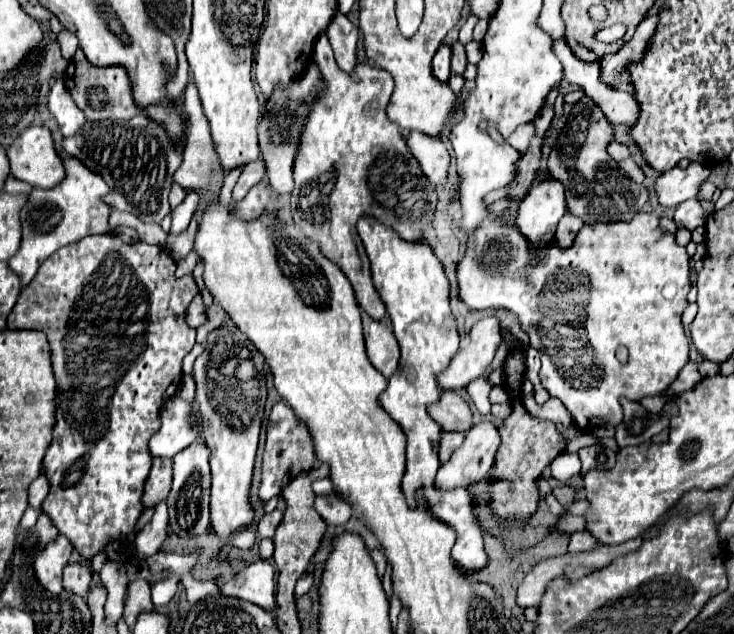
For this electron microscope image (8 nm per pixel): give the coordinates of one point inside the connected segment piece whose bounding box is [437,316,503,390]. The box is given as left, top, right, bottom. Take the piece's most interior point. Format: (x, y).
(485, 336)

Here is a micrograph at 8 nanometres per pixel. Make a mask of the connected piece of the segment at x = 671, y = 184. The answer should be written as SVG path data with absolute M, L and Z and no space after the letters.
M695 162L687 170L675 166L675 168L663 172L655 180L655 186L653 186L659 204L667 206L667 208L675 208L689 198L697 198L699 186L703 180L707 180L709 172L711 170L707 166L701 166Z

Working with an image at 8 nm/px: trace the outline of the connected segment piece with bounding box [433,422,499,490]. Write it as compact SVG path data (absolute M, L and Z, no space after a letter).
M479 422L475 424L467 434L465 434L465 440L461 444L461 448L457 448L449 462L441 464L437 476L435 476L435 482L433 486L437 490L453 490L453 488L467 488L479 480L483 480L487 476L487 472L493 468L493 458L495 458L495 452L499 448L499 432L497 432L497 426L491 424L491 422Z

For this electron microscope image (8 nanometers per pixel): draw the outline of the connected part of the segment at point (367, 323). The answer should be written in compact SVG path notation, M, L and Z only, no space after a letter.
M363 312L363 334L371 364L385 378L391 378L399 364L399 344L393 330L389 328L387 322L377 322Z

